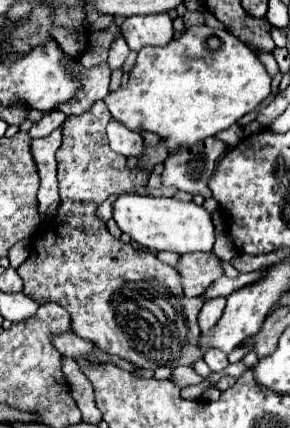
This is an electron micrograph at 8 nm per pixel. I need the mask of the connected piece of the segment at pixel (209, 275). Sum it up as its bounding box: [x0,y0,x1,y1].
[177,251,225,297]

